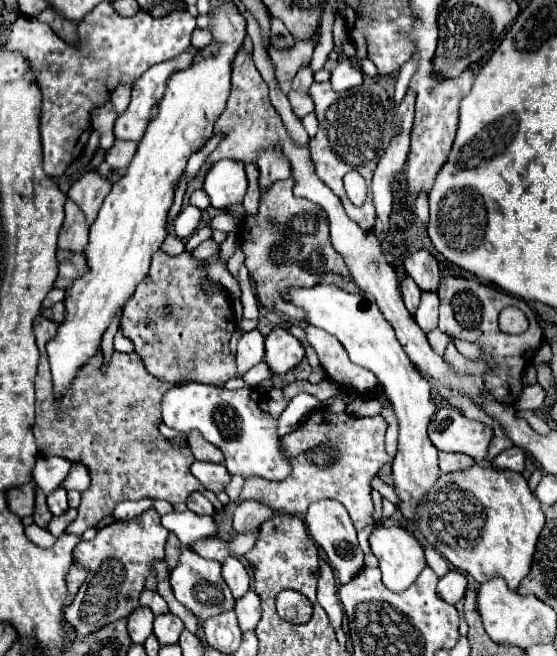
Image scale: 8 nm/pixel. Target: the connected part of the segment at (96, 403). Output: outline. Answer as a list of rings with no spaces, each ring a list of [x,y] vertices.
[[[38,315],[34,319],[36,345],[40,349],[40,365],[38,365],[38,373],[36,373],[36,421],[34,421],[32,431],[36,437],[38,453],[58,455],[70,463],[80,463],[90,473],[92,483],[82,493],[78,517],[74,519],[74,523],[70,523],[66,527],[66,533],[82,535],[86,529],[94,527],[100,519],[104,519],[106,515],[112,515],[114,507],[126,499],[140,501],[144,497],[150,497],[150,499],[164,499],[164,501],[176,505],[176,503],[186,501],[190,493],[200,491],[202,495],[206,495],[210,499],[210,503],[216,509],[222,509],[224,505],[216,499],[216,495],[210,493],[208,489],[204,489],[204,485],[192,473],[188,473],[190,461],[194,461],[188,445],[170,443],[166,437],[160,435],[160,431],[156,427],[156,423],[160,421],[160,399],[166,393],[166,389],[170,389],[174,385],[166,385],[166,381],[158,381],[150,373],[146,373],[146,369],[142,369],[142,361],[138,361],[138,357],[134,357],[134,353],[116,353],[114,351],[112,361],[108,365],[108,373],[100,371],[102,353],[98,353],[96,357],[92,357],[92,361],[88,361],[88,365],[84,365],[80,369],[80,373],[78,373],[76,381],[72,383],[70,391],[66,393],[66,397],[60,403],[54,399],[52,375],[50,375],[50,365],[48,365],[48,357],[46,357],[46,343],[54,337],[56,329],[58,329],[58,323],[44,319],[42,315]]]

